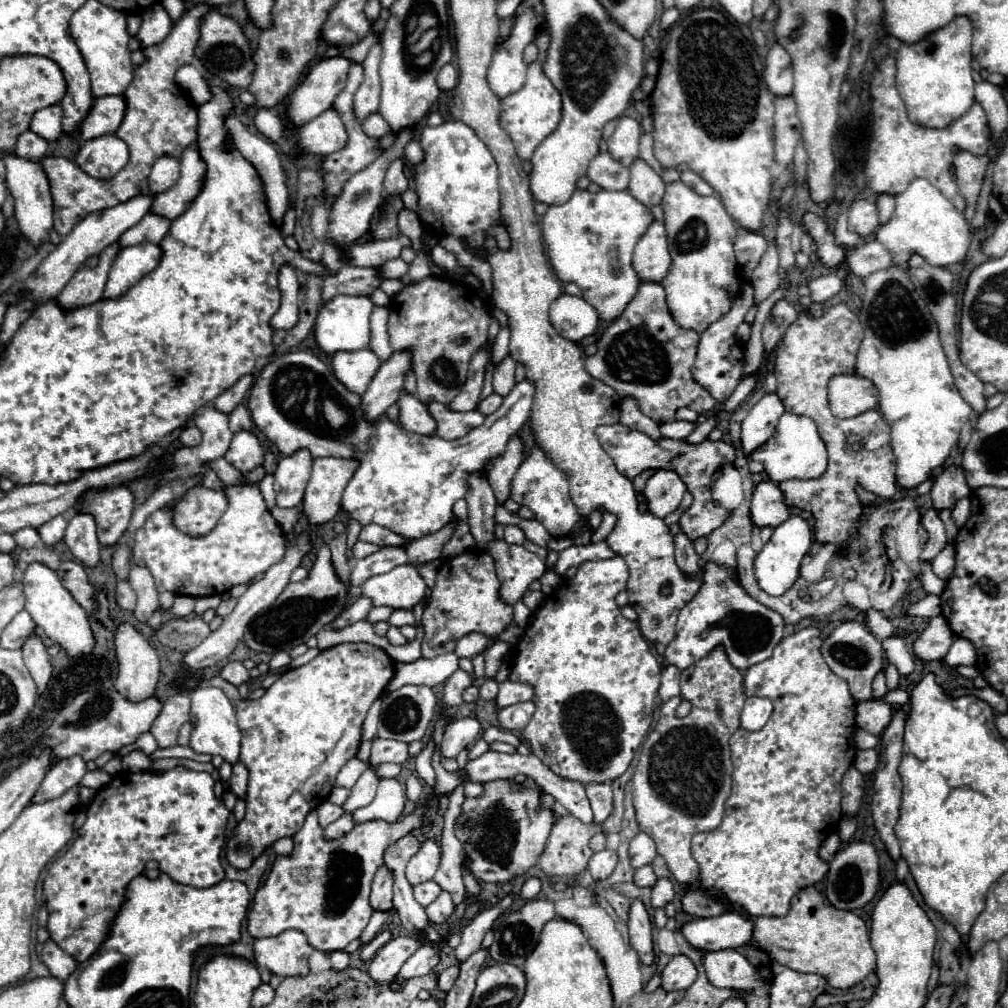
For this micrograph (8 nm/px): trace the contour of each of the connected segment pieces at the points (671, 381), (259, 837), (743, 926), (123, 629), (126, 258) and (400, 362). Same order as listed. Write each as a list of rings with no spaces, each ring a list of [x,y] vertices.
[[[641,284],[625,312],[603,332],[597,352],[585,360],[585,368],[603,384],[615,388],[619,398],[635,398],[639,410],[657,424],[675,422],[679,408],[705,414],[715,408],[715,400],[691,376],[699,334],[677,326],[669,314],[661,284]]]
[[[347,642],[321,650],[321,654],[309,664],[281,674],[259,700],[241,700],[237,704],[237,722],[243,732],[241,762],[249,770],[249,790],[247,814],[237,824],[225,846],[225,856],[231,866],[241,870],[249,868],[251,862],[275,840],[299,832],[305,816],[329,798],[337,772],[345,766],[345,762],[355,758],[359,750],[361,724],[367,710],[383,694],[393,674],[395,666],[385,650],[367,642]]]
[[[725,912],[721,916],[695,918],[681,926],[681,934],[691,946],[711,952],[711,950],[739,948],[743,944],[749,944],[753,934],[753,924],[751,920],[735,912]]]
[[[121,624],[115,632],[115,650],[119,662],[119,676],[115,680],[115,690],[131,702],[141,702],[155,696],[155,688],[159,682],[159,656],[149,646],[149,642],[131,624]]]
[[[141,242],[121,248],[109,272],[105,298],[123,296],[131,286],[135,286],[143,276],[147,276],[147,272],[157,268],[161,256],[163,250],[159,248],[159,244],[153,242]]]
[[[395,352],[387,362],[381,364],[377,374],[373,376],[367,392],[361,396],[363,414],[369,422],[379,420],[389,406],[397,402],[403,394],[405,372],[411,368],[409,352]]]

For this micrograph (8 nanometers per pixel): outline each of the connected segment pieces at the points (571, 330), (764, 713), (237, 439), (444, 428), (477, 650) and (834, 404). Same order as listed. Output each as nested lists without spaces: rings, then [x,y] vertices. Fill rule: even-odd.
[[[561,294],[551,304],[551,324],[567,340],[579,342],[597,332],[599,314],[581,296]]]
[[[747,698],[741,712],[741,726],[751,732],[761,730],[767,724],[771,712],[773,712],[773,704],[769,698]]]
[[[237,432],[231,440],[225,460],[241,472],[249,472],[263,464],[263,448],[253,432]]]
[[[431,402],[429,406],[431,416],[437,420],[437,434],[443,440],[457,440],[463,438],[469,430],[483,424],[485,416],[479,410],[471,412],[453,412],[441,402]]]
[[[473,632],[473,634],[463,636],[463,638],[457,642],[455,654],[457,654],[459,658],[473,658],[473,656],[485,652],[487,644],[489,644],[489,638],[487,638],[487,636]]]
[[[833,376],[829,380],[829,408],[839,418],[855,418],[877,408],[877,390],[861,376]]]

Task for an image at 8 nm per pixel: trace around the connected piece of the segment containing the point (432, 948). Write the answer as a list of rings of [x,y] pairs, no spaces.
[[[423,944],[401,968],[401,972],[397,974],[397,982],[393,984],[393,990],[401,988],[401,982],[407,978],[415,978],[415,976],[425,976],[429,974],[435,964],[439,962],[439,954],[441,954],[441,944]]]

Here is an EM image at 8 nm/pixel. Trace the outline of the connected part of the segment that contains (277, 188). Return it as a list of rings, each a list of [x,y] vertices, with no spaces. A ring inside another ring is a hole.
[[[235,114],[225,118],[225,128],[231,132],[235,148],[245,160],[249,160],[259,172],[265,184],[267,206],[275,222],[283,222],[283,214],[289,208],[289,192],[285,184],[285,172],[273,144],[253,132],[249,132]]]

